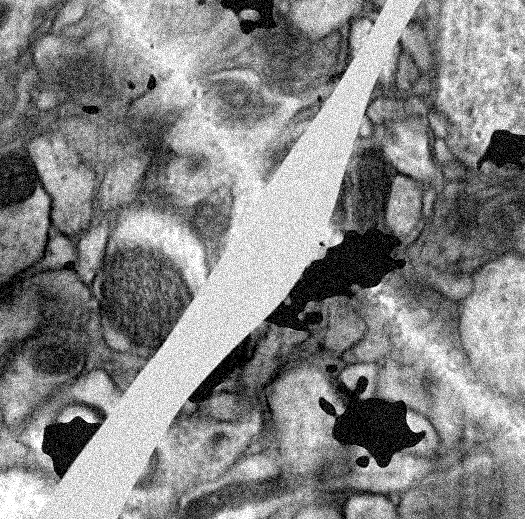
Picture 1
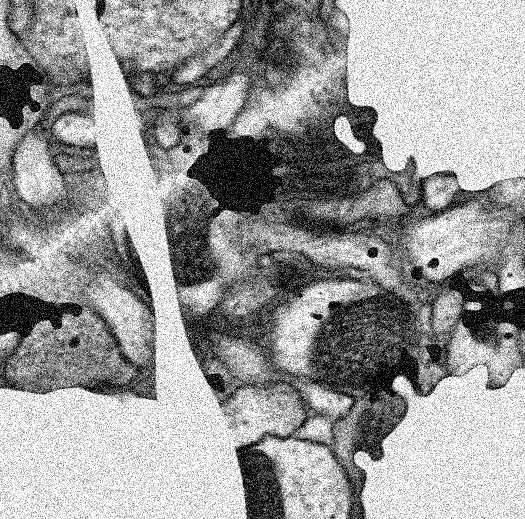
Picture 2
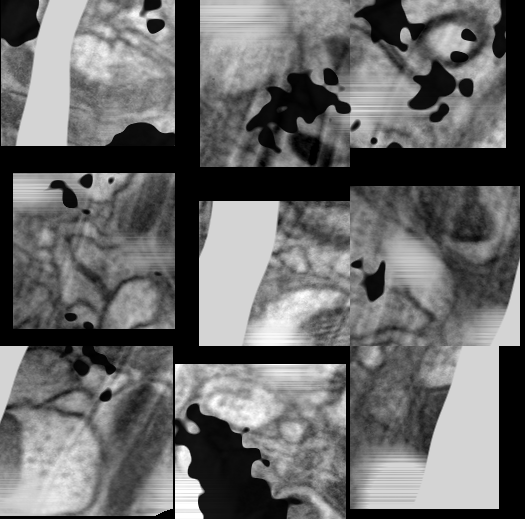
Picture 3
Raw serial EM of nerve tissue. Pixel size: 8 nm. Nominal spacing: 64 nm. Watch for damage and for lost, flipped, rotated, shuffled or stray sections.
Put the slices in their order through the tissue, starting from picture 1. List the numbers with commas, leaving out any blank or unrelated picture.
1, 2, 3

